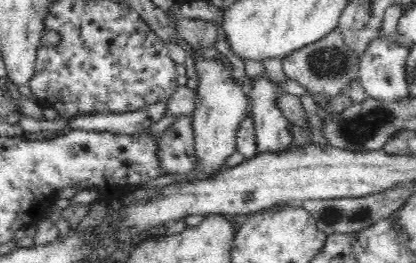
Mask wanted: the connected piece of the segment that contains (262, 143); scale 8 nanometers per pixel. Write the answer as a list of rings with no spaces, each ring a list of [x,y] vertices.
[[[266,73],[252,80],[253,86],[247,95],[252,105],[250,109],[258,153],[278,153],[291,149],[294,145],[291,123],[282,115],[277,102],[279,96],[286,92],[272,83]]]

